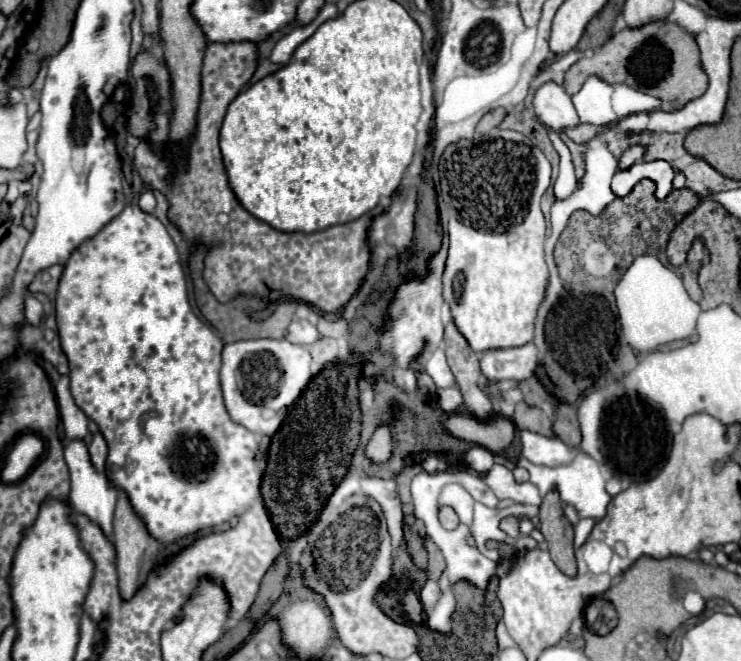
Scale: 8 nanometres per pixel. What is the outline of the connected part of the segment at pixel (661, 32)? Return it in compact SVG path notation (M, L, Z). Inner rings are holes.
M666 21L614 33L612 39L604 43L590 59L582 57L566 71L564 91L568 95L578 93L582 83L592 75L600 77L610 85L626 83L644 93L652 93L656 99L660 99L662 111L682 109L686 103L698 99L708 87L708 77L700 69L700 53L694 35L686 33L678 25L668 25Z

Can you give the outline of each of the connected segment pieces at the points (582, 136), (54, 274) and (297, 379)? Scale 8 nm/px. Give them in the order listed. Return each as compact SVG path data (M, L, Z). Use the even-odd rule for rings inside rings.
M580 123L576 127L566 129L566 135L574 141L574 143L588 143L590 139L594 139L598 135L598 127L592 127L588 123Z
M60 265L48 267L48 269L40 271L40 275L36 275L36 279L32 281L30 291L32 293L44 293L50 299L54 299L56 287L58 287L58 281L60 281L60 275L62 275L62 267Z
M256 339L224 345L220 383L230 417L254 433L272 437L286 417L288 407L308 385L312 377L310 361L310 353L302 345L286 339Z

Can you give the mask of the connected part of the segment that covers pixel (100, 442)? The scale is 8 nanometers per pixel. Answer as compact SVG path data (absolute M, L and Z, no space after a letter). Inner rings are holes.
M94 433L92 443L90 443L90 457L92 457L94 467L98 471L104 471L106 457L108 457L108 445L106 445L106 439L102 437L102 433Z

